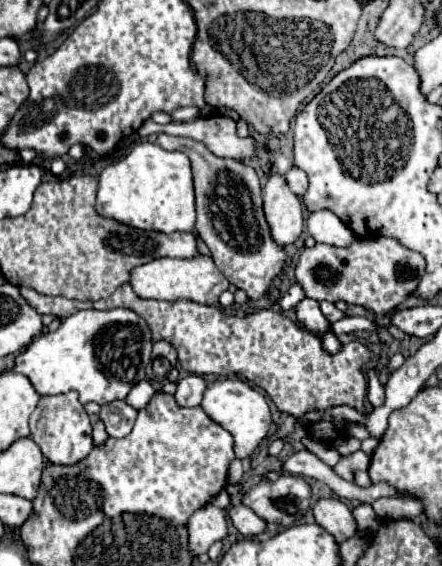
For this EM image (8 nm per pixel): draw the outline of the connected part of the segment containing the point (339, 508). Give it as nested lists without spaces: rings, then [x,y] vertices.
[[[338,498],[318,500],[314,506],[314,518],[316,524],[320,524],[326,532],[330,532],[338,544],[358,532],[358,524],[352,516],[352,510]]]

